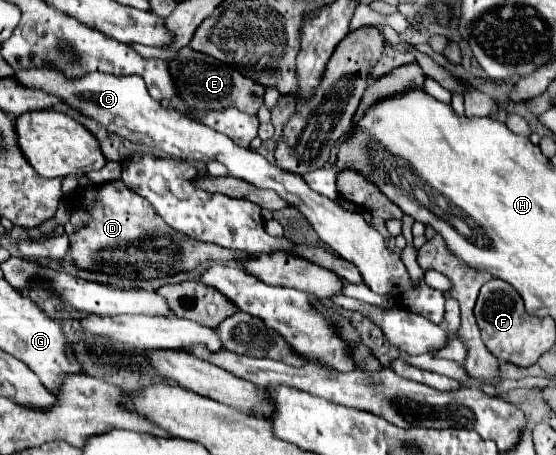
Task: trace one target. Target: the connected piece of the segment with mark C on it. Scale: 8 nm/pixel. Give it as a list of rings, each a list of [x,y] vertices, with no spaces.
[[[48,68],[22,70],[22,72],[16,72],[16,76],[28,88],[46,90],[50,94],[64,98],[64,102],[68,102],[68,106],[80,110],[88,118],[94,118],[96,122],[104,124],[110,132],[124,136],[134,144],[142,144],[146,148],[152,148],[154,152],[162,152],[166,156],[180,158],[180,160],[194,160],[194,162],[218,160],[228,168],[230,176],[246,180],[258,188],[276,190],[284,200],[292,202],[292,206],[298,208],[308,218],[308,222],[312,224],[316,234],[334,252],[338,252],[338,256],[352,262],[360,270],[364,284],[372,292],[392,296],[400,308],[410,310],[414,314],[420,314],[420,316],[432,320],[434,324],[440,324],[444,320],[444,302],[446,302],[444,294],[440,290],[430,288],[424,280],[414,282],[410,278],[406,266],[402,264],[400,256],[394,254],[386,246],[380,232],[374,230],[360,214],[342,210],[334,200],[324,198],[324,196],[316,194],[314,190],[310,190],[310,186],[306,186],[302,176],[280,170],[276,164],[268,162],[264,156],[260,156],[258,152],[254,152],[250,148],[236,146],[226,134],[220,134],[220,132],[208,128],[196,120],[190,120],[172,108],[162,108],[160,102],[150,98],[146,84],[140,76],[114,78],[112,74],[96,74],[94,72],[94,74],[86,74],[78,80],[68,80],[54,68],[50,68],[50,70]]]

